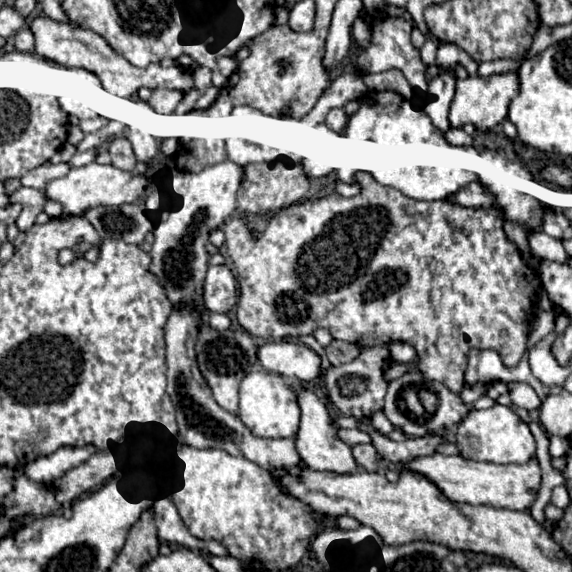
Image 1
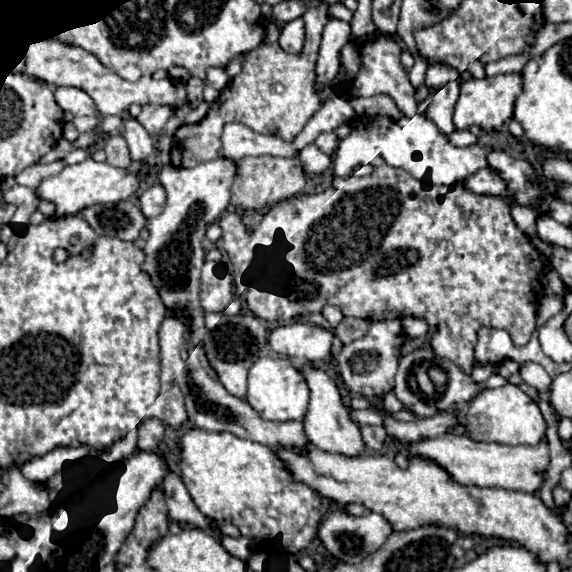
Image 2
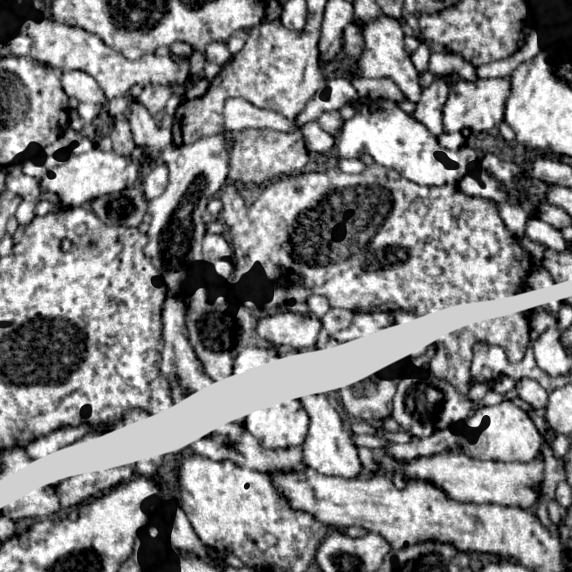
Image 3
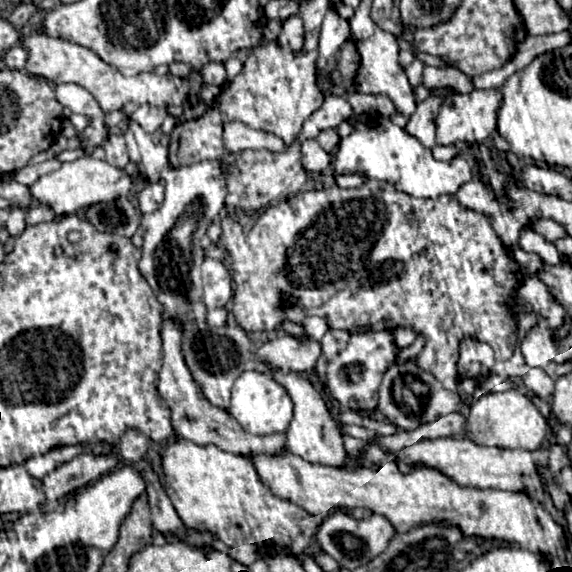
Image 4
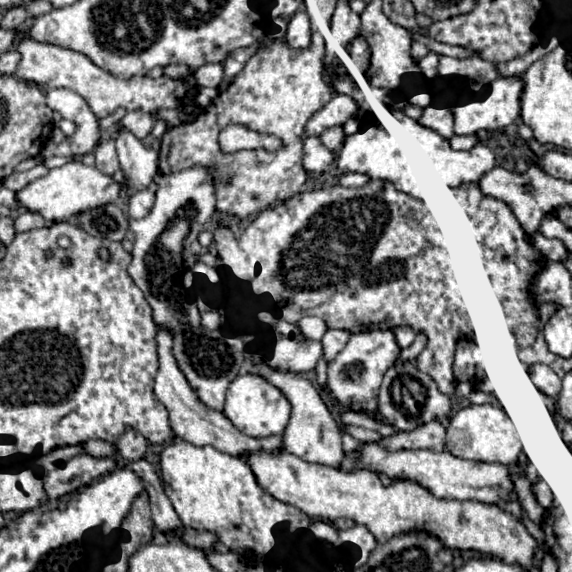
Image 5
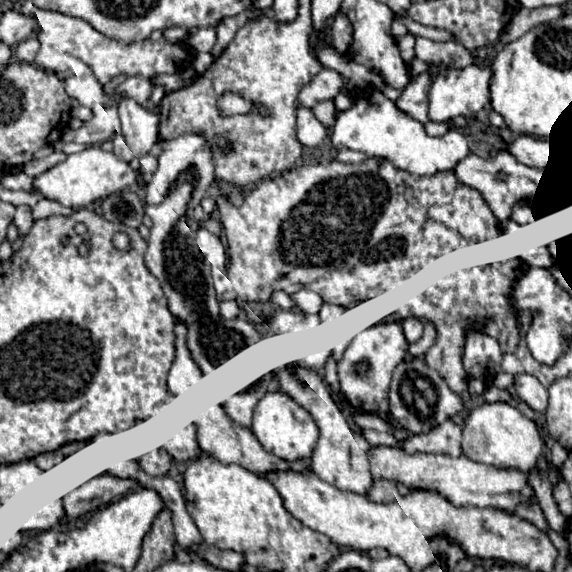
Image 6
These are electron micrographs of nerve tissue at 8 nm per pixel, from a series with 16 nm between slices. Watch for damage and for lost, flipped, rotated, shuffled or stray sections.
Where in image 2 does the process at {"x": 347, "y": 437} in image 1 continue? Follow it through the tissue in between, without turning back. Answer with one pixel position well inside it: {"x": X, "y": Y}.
{"x": 362, "y": 417}

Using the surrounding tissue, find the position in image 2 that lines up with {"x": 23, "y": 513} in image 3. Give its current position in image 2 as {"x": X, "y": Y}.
{"x": 12, "y": 510}

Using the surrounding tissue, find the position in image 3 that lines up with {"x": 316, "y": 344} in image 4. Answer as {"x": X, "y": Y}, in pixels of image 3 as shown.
{"x": 317, "y": 321}

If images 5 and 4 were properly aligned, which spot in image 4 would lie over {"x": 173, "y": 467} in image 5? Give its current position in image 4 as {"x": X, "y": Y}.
{"x": 175, "y": 466}

